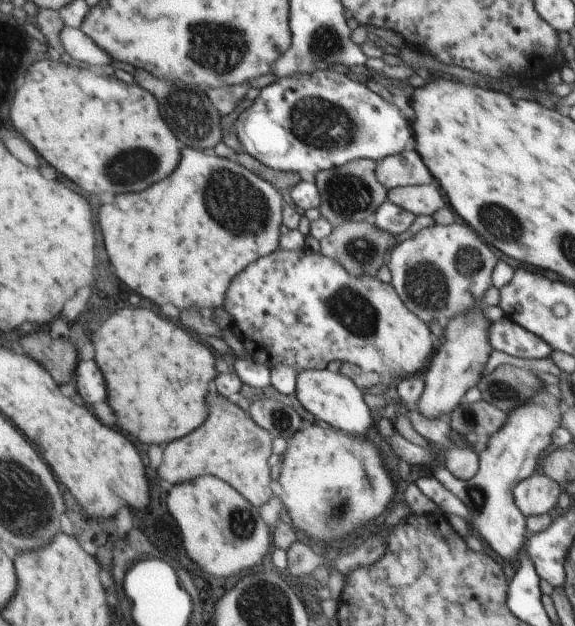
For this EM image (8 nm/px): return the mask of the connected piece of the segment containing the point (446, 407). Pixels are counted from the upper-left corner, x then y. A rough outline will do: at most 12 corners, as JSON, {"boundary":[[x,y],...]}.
{"boundary":[[481,305],[450,319],[445,343],[423,374],[415,407],[427,419],[451,413],[481,379],[493,351]]}

